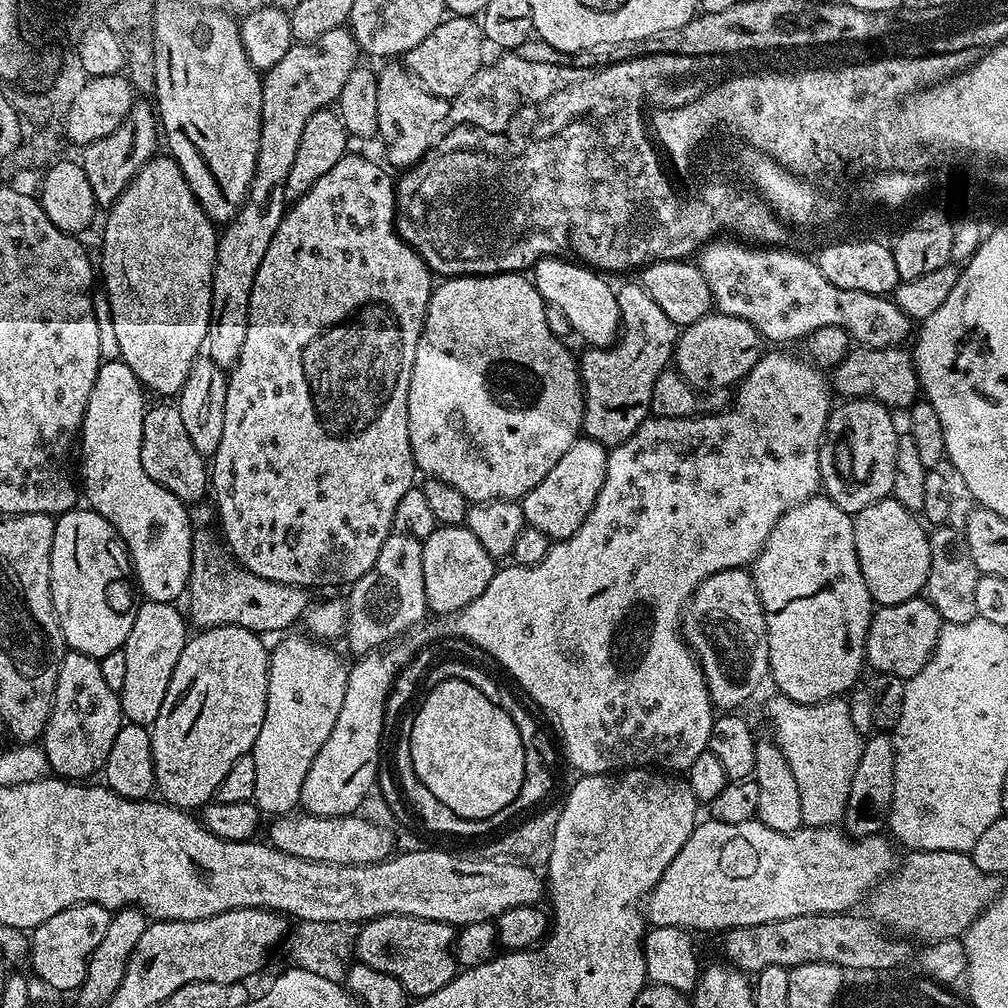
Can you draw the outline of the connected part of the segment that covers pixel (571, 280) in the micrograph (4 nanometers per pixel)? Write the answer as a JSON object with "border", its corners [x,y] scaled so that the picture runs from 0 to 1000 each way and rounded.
{"border":[[[541,256],[535,258],[530,263],[530,281],[534,292],[540,297],[541,303],[549,302],[562,312],[568,330],[580,337],[580,342],[589,345],[601,345],[605,341],[611,340],[615,331],[615,305],[611,299],[611,291],[608,283],[603,283],[598,273],[592,272],[588,267],[582,264],[576,264],[571,260],[564,260],[560,256]]]}

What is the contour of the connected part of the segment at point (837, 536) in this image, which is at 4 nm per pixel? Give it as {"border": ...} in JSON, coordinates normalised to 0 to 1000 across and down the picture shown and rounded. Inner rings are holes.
{"border":[[[816,490],[808,491],[803,496],[785,504],[780,510],[776,510],[776,514],[772,514],[768,526],[764,526],[764,534],[760,534],[758,545],[750,551],[749,556],[744,561],[746,576],[752,585],[752,593],[758,602],[758,616],[762,626],[762,666],[764,675],[770,678],[769,686],[773,689],[784,692],[788,696],[811,698],[816,694],[827,694],[836,691],[850,682],[851,676],[849,674],[852,673],[853,666],[859,663],[857,646],[859,645],[859,633],[865,616],[867,596],[863,585],[859,581],[859,573],[855,573],[855,565],[851,562],[851,550],[847,542],[847,522],[845,518],[846,513],[842,509],[836,508],[826,496],[822,496]]]}

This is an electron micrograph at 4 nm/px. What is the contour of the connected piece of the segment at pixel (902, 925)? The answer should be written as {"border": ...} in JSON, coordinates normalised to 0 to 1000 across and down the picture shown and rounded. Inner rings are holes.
{"border":[[[908,843],[900,846],[901,850],[892,854],[891,860],[877,870],[863,886],[865,893],[864,912],[877,918],[886,926],[897,931],[914,929],[917,935],[930,935],[937,932],[955,930],[960,920],[977,905],[994,884],[993,870],[978,867],[966,859],[963,848],[959,845],[943,845],[942,843]]]}

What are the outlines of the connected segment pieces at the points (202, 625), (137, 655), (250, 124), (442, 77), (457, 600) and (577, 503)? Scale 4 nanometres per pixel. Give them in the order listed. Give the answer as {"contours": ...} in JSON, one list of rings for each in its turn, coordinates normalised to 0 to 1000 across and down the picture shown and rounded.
{"contours":[[[[191,527],[190,530],[190,564],[185,584],[185,596],[187,595],[186,610],[189,618],[195,624],[215,623],[221,619],[235,619],[244,625],[255,629],[262,627],[278,627],[282,629],[287,626],[289,619],[297,620],[300,612],[308,602],[307,588],[303,584],[291,579],[280,577],[268,577],[259,571],[253,571],[245,563],[239,562],[229,551],[220,549],[214,545],[214,536],[206,528]]],[[[148,595],[140,600],[131,611],[129,629],[121,644],[125,649],[125,677],[121,677],[117,689],[119,705],[126,717],[150,720],[157,712],[157,704],[161,704],[161,692],[165,692],[173,661],[177,661],[177,649],[181,649],[188,623],[184,608],[180,604],[179,608],[174,598],[162,599]]],[[[214,13],[208,14],[207,16],[201,17],[200,24],[203,24],[203,28],[199,30],[198,36],[178,36],[180,33],[176,31],[176,29],[168,27],[168,26],[159,26],[155,29],[155,36],[151,40],[152,44],[152,52],[153,52],[153,77],[155,78],[155,91],[153,94],[153,103],[157,108],[157,123],[161,128],[161,135],[167,138],[167,147],[166,150],[169,152],[171,158],[177,161],[177,165],[181,169],[181,173],[185,177],[185,181],[188,185],[188,188],[194,194],[194,198],[200,204],[200,208],[202,209],[207,216],[212,220],[225,220],[234,215],[234,210],[238,207],[239,204],[242,203],[242,199],[246,196],[246,187],[250,184],[250,178],[252,177],[252,173],[254,172],[254,158],[256,157],[256,141],[258,140],[258,126],[260,125],[260,85],[262,84],[259,72],[255,69],[251,63],[246,60],[246,55],[244,54],[244,50],[240,46],[240,38],[238,37],[238,25],[235,23],[231,17],[225,16],[224,13]]],[[[445,15],[411,50],[401,53],[399,63],[427,94],[447,100],[476,71],[481,63],[480,48],[482,41],[475,19]]],[[[436,521],[419,538],[419,577],[423,587],[422,595],[430,608],[433,606],[451,609],[458,606],[462,600],[470,597],[470,593],[474,593],[474,589],[478,589],[478,585],[482,585],[482,581],[486,581],[488,572],[492,570],[493,566],[493,557],[489,556],[486,550],[482,550],[482,546],[478,546],[478,538],[474,538],[474,534],[470,534],[470,530],[463,522]]],[[[573,435],[554,454],[554,459],[530,486],[520,491],[520,518],[523,523],[530,526],[538,526],[538,530],[544,532],[545,537],[561,536],[581,518],[593,490],[597,486],[597,478],[601,478],[601,462],[603,461],[604,445],[592,437]]]]}

